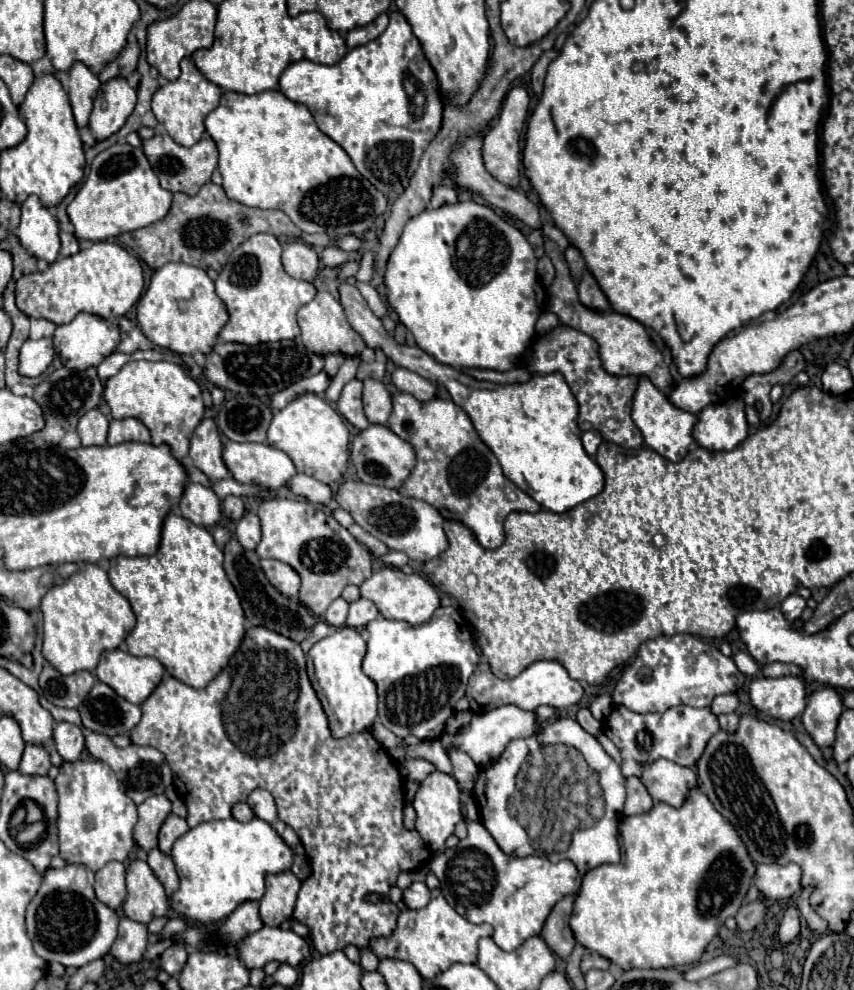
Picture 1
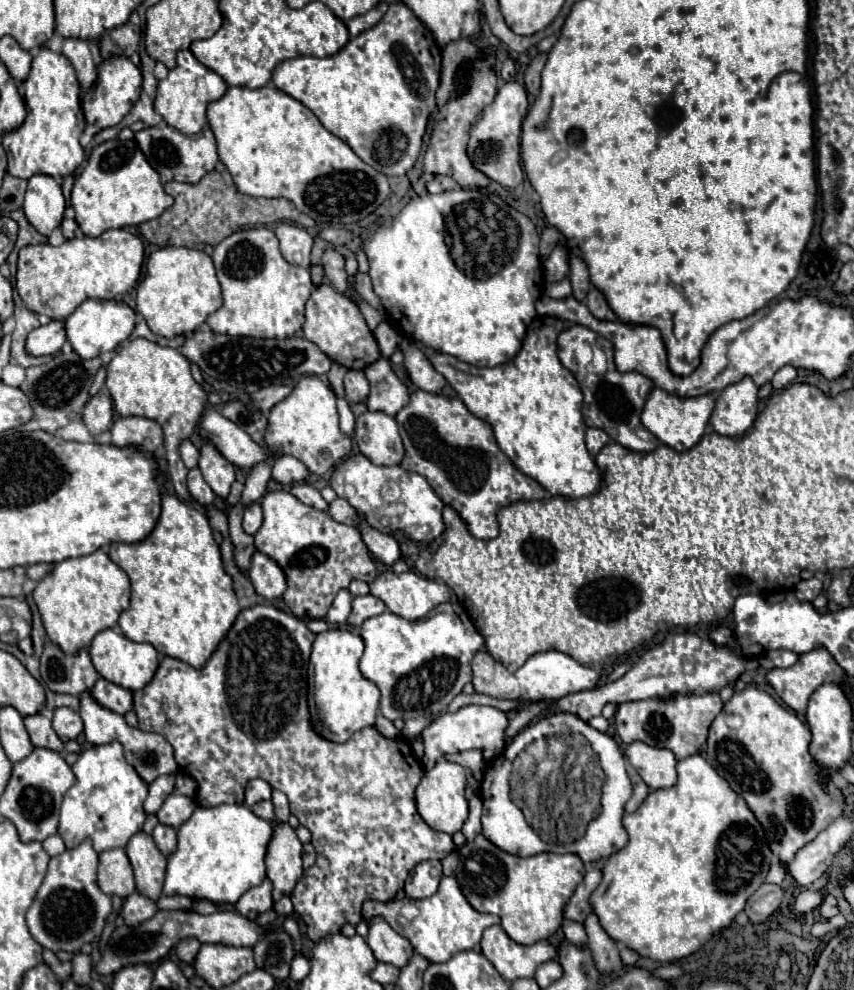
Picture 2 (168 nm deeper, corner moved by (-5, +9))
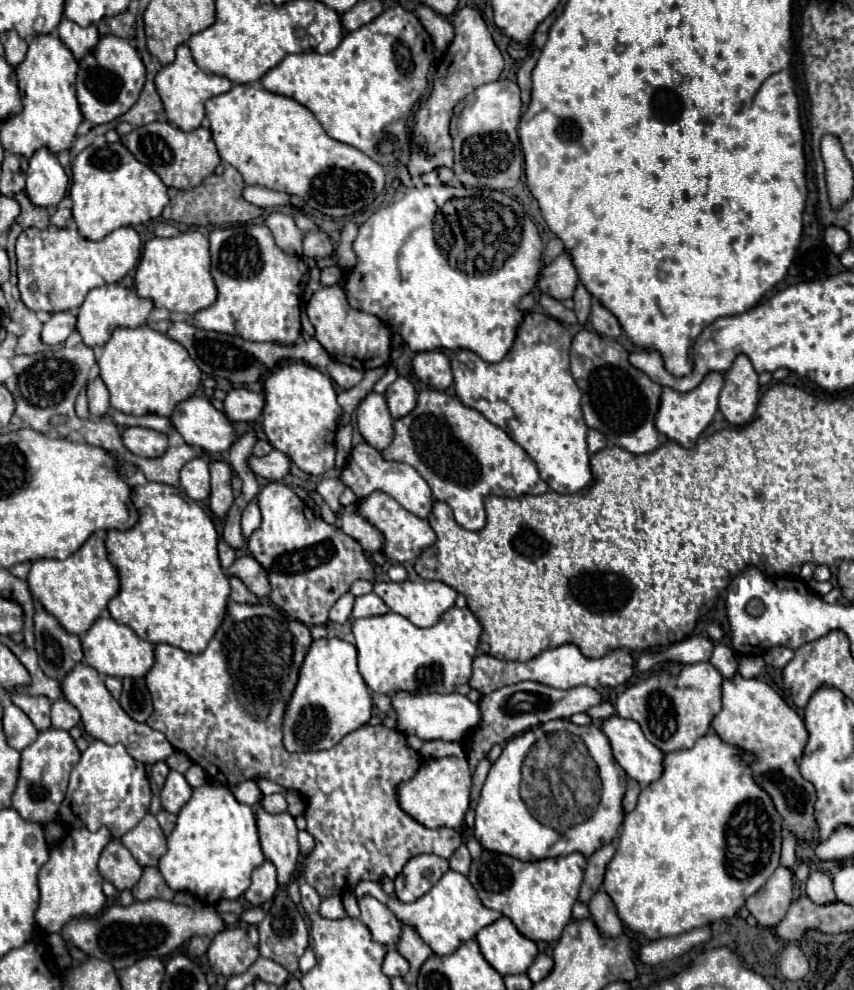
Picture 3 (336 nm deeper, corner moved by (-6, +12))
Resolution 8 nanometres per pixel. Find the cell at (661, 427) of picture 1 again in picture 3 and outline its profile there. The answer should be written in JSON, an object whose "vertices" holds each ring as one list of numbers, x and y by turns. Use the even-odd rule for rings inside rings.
{"vertices":[[710,373,694,391,688,391,688,393,678,393,670,387,664,387,660,397,660,407,654,419,656,429,664,433,670,441,676,441,686,449,692,449,694,441,698,441,700,433,712,423,714,413,718,411,718,395,722,391,722,385,724,385,724,375]]}

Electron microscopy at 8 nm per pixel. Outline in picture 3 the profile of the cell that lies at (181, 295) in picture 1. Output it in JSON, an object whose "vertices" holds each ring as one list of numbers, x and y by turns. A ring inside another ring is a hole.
{"vertices":[[184,231,178,237,154,237,144,245,142,261,134,277,136,293,142,299,150,299,156,309,168,309,174,313,196,315,200,309,210,307,216,297,216,285,210,273,208,239,198,231]]}

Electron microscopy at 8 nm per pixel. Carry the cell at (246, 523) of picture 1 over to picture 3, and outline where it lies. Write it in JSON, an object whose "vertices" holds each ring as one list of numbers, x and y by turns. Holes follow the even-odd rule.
{"vertices":[[250,501,250,503,246,505,246,509,242,511,242,533,244,533,244,537,248,539,248,537,252,535,252,531,260,527,260,523,262,523,260,507,258,507,258,503]]}

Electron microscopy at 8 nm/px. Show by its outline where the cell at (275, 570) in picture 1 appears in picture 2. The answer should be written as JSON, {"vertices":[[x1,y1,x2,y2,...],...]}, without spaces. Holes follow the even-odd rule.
{"vertices":[[261,552,253,554,253,562,249,566,249,578,255,586,255,592,265,600,281,598,287,588,283,570,277,566,277,562,273,562,269,556]]}

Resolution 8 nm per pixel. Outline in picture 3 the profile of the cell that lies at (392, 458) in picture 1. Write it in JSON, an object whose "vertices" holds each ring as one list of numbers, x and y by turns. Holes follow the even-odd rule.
{"vertices":[[368,393,356,411,356,421,358,421,360,435,374,449,384,451,392,443,394,427,392,427,392,415,386,407,384,395]]}

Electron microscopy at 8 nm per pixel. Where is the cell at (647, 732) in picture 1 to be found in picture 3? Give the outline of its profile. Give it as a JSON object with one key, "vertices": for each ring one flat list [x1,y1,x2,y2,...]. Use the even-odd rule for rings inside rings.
{"vertices":[[708,663,686,665,678,677,664,671,628,687,616,701,616,713,622,719,632,719,640,725,642,733,664,753,690,749,696,739,708,733,710,721,722,707,722,675]]}

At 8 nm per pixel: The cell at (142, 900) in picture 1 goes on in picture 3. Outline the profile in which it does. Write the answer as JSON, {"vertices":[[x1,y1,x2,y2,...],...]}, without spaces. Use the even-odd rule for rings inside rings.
{"vertices":[[146,815,132,831,122,837,122,845,132,853,140,867,156,867,166,853,166,837,154,815]]}

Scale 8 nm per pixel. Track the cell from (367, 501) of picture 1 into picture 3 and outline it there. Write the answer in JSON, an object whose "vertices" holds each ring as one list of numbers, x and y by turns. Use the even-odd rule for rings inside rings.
{"vertices":[[360,443,352,449,344,469,340,471,340,481,354,491,354,495,358,499,366,499,370,493,374,491,382,491,388,493,390,497,394,497,406,511,414,513,420,519,428,519,434,499,432,499,432,491,428,487,428,483,418,475,418,471,414,471,414,467,406,465,406,463,398,463,398,461,386,461,382,457,380,451,376,451,374,447,370,447,368,443]]}

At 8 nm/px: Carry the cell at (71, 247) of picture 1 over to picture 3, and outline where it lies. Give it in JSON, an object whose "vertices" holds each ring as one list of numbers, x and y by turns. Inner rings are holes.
{"vertices":[[58,207,58,209,54,209,54,211,52,211,50,221,52,221,58,229,72,229,72,227,74,227,72,213,70,213,68,209,62,209,62,207]]}

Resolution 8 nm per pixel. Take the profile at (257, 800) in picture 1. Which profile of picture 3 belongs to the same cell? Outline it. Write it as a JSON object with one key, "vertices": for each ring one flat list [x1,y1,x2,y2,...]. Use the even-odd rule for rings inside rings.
{"vertices":[[242,781,240,785,236,785,236,787,232,789,232,795,234,795,240,803,246,803,246,805,254,807,254,805,260,801,262,791,260,791,260,787,258,787,256,781]]}

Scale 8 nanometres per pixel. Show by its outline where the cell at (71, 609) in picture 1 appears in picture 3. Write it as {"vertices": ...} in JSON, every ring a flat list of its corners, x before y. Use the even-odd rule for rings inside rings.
{"vertices":[[92,535,74,555,64,561,58,559,38,559,32,563,28,573,28,587,32,597,58,619,66,633,84,635,96,619,106,611,110,599,120,591,118,569,108,561,104,539]]}

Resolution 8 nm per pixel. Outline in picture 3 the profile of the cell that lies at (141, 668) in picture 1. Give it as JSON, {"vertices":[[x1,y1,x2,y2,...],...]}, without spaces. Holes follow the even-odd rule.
{"vertices":[[100,617,82,637,82,651,84,651,84,661,94,667,102,675,112,675,112,677,144,677,152,665,154,665,154,645,140,639,130,627,116,623,110,617]]}

